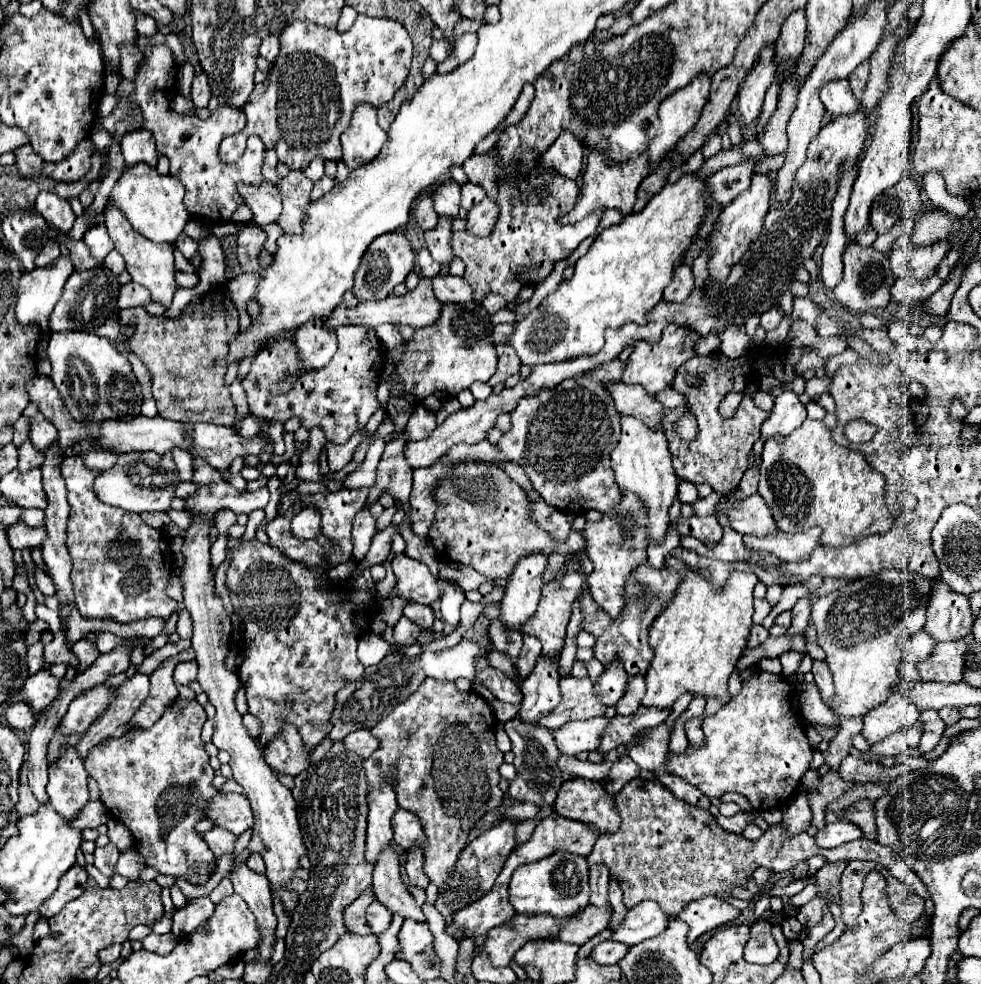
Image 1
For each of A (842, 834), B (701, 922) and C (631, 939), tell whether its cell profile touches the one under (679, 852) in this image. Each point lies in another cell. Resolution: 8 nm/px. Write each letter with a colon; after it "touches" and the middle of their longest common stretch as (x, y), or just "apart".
A: touches (835, 847)
B: touches (695, 899)
C: touches (648, 899)

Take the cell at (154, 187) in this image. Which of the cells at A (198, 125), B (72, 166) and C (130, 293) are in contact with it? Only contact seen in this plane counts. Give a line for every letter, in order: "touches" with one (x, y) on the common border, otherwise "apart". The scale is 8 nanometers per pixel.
A: touches (183, 195)
B: apart
C: apart

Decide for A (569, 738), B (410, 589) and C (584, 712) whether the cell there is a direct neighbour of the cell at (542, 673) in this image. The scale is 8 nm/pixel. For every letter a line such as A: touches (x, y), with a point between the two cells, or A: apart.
A: apart
B: apart
C: touches (558, 702)

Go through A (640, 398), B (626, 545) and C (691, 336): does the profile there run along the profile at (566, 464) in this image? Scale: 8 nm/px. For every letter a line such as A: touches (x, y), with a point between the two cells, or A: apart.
A: touches (612, 396)
B: touches (617, 507)
C: touches (623, 371)

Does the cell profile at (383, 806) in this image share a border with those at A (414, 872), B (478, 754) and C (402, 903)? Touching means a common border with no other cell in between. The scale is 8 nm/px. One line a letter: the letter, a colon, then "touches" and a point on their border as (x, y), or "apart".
A: apart
B: touches (393, 790)
C: touches (383, 852)

